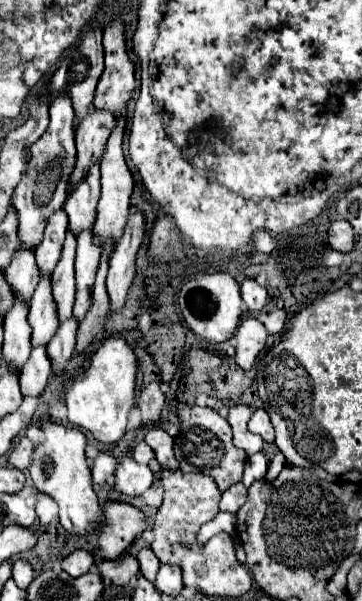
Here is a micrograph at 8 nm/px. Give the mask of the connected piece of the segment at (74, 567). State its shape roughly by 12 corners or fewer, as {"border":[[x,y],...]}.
{"border":[[76,549],[62,559],[62,569],[80,577],[94,567],[94,555]]}

